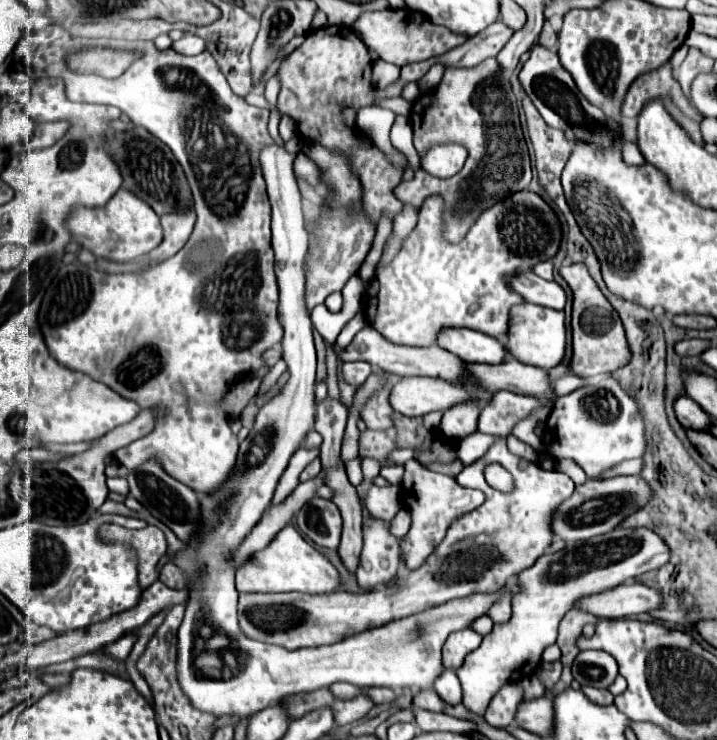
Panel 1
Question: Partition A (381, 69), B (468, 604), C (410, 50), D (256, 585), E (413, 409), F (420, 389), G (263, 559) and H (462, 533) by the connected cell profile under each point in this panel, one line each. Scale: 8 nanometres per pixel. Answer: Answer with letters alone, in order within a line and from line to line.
A
B
C
D G
E F
H

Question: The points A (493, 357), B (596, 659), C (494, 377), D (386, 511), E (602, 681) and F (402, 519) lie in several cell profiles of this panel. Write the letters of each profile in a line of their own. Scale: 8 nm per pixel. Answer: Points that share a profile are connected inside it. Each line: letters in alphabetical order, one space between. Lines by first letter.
A
B E
C
D
F

